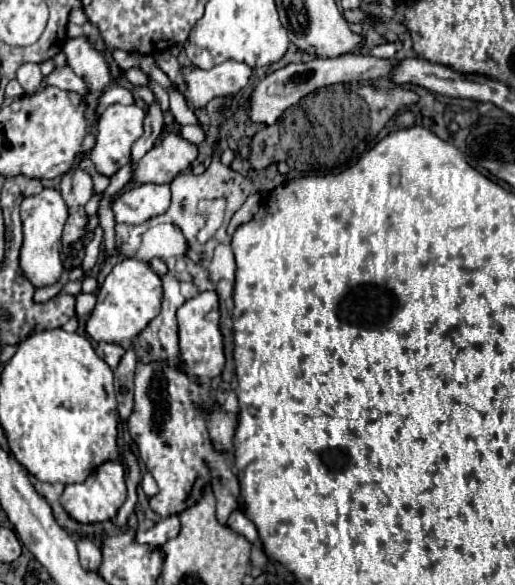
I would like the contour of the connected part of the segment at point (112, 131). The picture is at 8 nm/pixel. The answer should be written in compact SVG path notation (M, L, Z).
M111 104L103 110L95 130L95 146L91 150L91 162L95 164L99 174L111 178L119 168L131 162L131 146L143 134L143 118L145 118L145 110L139 104L131 104L131 106Z

